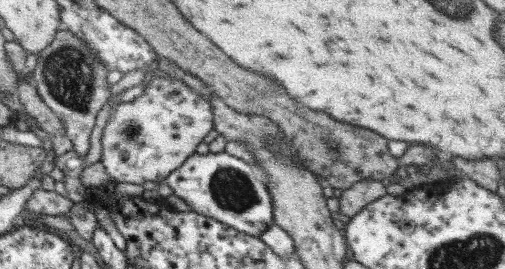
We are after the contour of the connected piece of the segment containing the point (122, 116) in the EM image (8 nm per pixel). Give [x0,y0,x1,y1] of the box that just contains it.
[100,73,215,185]

